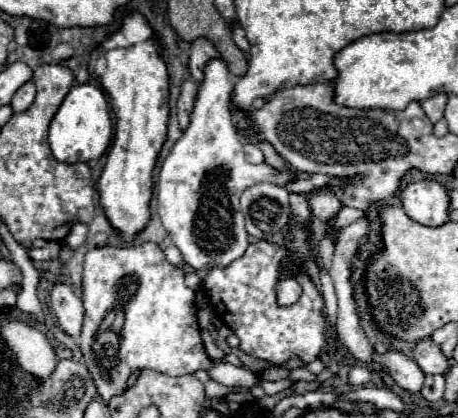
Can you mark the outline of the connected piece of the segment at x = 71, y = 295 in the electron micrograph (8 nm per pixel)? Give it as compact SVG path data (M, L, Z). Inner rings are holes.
M58 283L58 285L52 287L52 291L50 291L50 309L52 309L54 317L58 319L60 329L66 335L70 335L70 337L80 335L84 307L82 307L80 297L72 291L70 285Z

